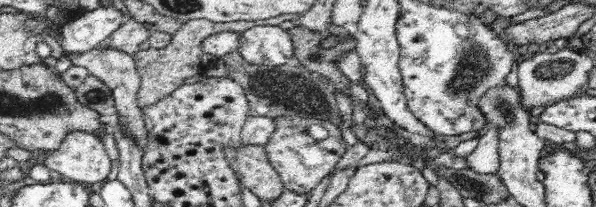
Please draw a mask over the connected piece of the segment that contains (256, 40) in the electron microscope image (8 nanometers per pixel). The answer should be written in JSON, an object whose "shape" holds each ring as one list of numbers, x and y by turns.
{"shape":[[256,25,240,33,239,54,252,65,276,67,294,62,294,44,280,26]]}

